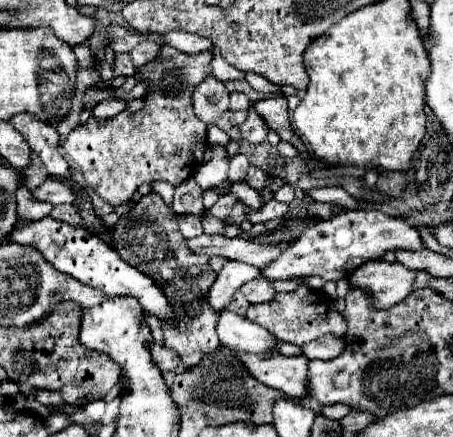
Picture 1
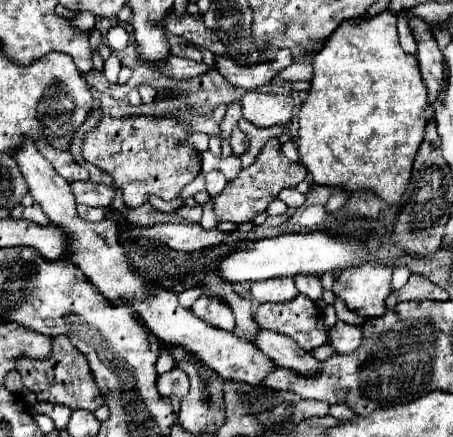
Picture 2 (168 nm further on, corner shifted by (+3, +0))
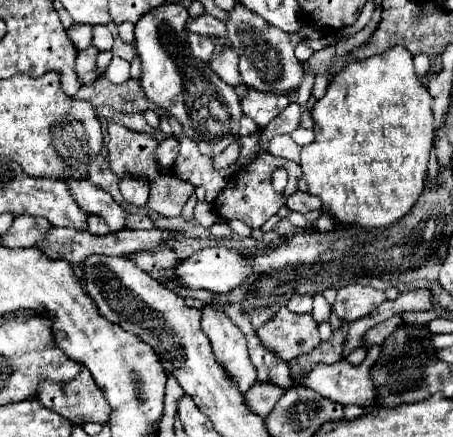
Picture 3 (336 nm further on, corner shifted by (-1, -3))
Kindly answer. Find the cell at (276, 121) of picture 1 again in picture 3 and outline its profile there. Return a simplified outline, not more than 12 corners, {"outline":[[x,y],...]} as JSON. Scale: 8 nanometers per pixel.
{"outline":[[249,90],[241,100],[259,128],[289,106],[289,96]]}

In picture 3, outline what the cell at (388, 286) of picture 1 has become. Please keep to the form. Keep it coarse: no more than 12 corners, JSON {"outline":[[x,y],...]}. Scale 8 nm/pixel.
{"outline":[[359,284],[337,290],[333,310],[355,322],[387,300],[383,290]]}

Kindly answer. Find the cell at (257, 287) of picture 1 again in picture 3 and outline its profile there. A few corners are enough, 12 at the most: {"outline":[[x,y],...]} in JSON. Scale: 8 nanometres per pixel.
{"outline":[[295,294],[287,300],[291,312],[311,312],[311,294]]}

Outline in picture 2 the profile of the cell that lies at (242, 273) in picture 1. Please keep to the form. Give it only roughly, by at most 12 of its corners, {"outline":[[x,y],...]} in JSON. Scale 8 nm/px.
{"outline":[[199,297],[191,311],[211,327],[233,331],[231,309]]}

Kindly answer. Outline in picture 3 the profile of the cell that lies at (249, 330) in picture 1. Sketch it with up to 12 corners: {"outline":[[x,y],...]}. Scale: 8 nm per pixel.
{"outline":[[381,346],[363,364],[345,360],[315,364],[299,384],[343,406],[371,406],[375,388],[369,368]]}

